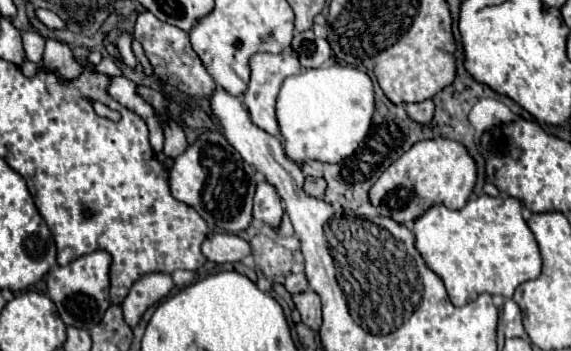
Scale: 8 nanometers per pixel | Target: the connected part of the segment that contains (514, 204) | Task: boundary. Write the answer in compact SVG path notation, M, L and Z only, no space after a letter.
M481 195L459 211L435 205L415 221L415 243L427 265L443 279L453 305L465 305L481 293L513 297L521 283L541 275L537 241L515 197Z

